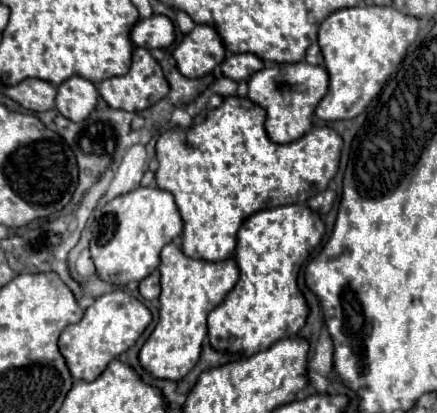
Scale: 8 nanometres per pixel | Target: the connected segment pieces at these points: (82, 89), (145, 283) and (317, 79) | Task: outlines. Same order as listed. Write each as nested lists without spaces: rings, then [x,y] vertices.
[[[70,77],[58,87],[56,95],[56,109],[68,117],[70,121],[84,121],[90,111],[98,103],[98,91],[92,81],[84,77]]]
[[[154,271],[152,275],[148,275],[146,279],[142,279],[140,281],[140,295],[144,297],[144,299],[156,299],[158,295],[160,295],[160,275],[158,275],[158,271]]]
[[[268,63],[248,79],[248,99],[266,111],[266,133],[278,143],[292,143],[312,127],[312,115],[328,91],[328,73],[324,67],[300,63]]]

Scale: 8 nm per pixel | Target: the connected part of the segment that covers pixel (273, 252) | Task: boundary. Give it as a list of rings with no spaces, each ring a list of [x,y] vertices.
[[[282,205],[254,213],[244,221],[236,241],[240,279],[226,299],[208,315],[212,349],[250,357],[280,339],[292,339],[304,327],[308,305],[298,289],[298,271],[320,245],[324,221],[306,205]]]

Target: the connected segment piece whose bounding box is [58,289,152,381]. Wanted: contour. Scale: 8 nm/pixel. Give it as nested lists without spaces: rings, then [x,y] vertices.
[[[122,289],[98,297],[84,311],[84,317],[78,323],[68,325],[62,331],[58,341],[60,353],[66,359],[72,377],[82,381],[94,381],[112,359],[126,353],[136,343],[136,339],[144,333],[150,321],[152,321],[150,311],[138,299],[134,299]]]

